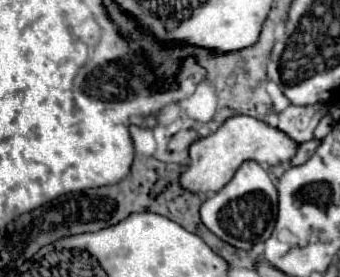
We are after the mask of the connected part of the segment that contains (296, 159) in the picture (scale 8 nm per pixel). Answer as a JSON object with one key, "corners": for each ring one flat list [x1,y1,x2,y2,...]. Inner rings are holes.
{"corners":[[311,138,311,140,303,142,303,144,299,144,299,150,297,150,297,154,293,156,291,164,293,164,293,166,305,164,305,162,313,156,313,152,317,150,317,146,319,146,319,144,321,144,321,140,317,140,317,138]]}

